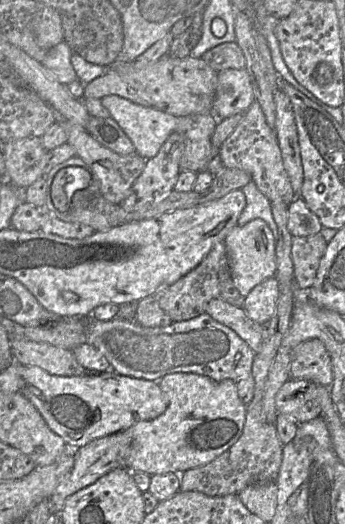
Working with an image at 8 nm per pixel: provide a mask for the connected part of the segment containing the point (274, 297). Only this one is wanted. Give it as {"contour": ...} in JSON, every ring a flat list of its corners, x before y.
{"contour":[[268,278,255,286,245,297,243,309,259,325,265,325,275,314,279,298,279,282]]}

